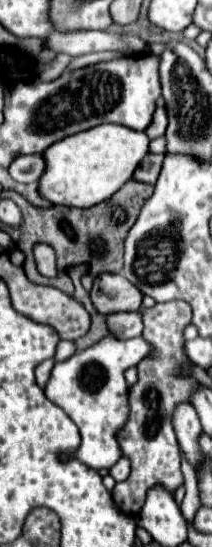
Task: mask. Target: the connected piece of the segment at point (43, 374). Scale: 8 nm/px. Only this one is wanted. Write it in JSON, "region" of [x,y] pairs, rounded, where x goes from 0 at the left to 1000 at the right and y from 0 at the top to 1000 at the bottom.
{"region":[[[241,654],[241,658],[212,658],[212,662],[193,662],[193,665],[175,669],[165,684],[175,684],[175,702],[184,702],[193,709],[212,709],[212,702],[222,702],[222,695],[231,695],[231,684],[241,684],[250,665],[259,665],[259,658]]]}

